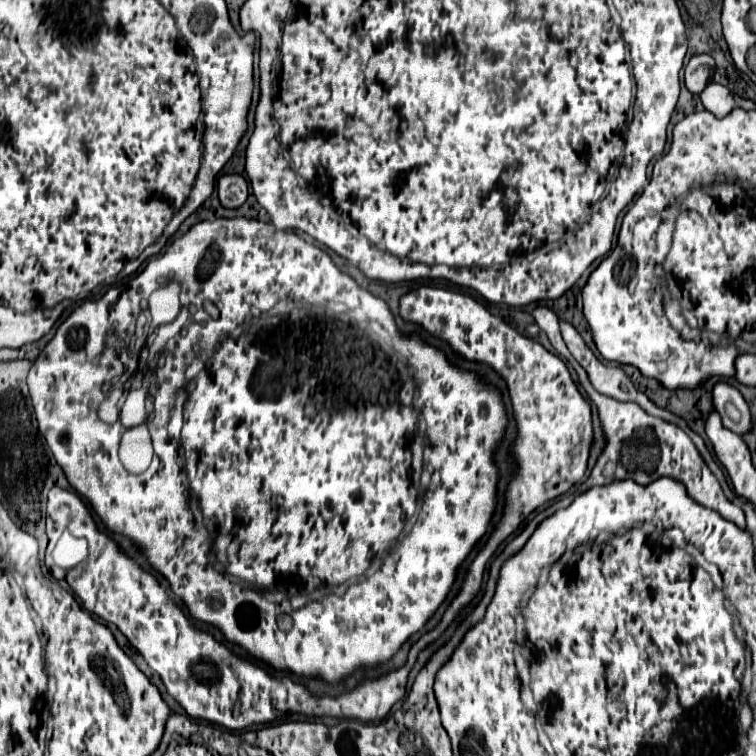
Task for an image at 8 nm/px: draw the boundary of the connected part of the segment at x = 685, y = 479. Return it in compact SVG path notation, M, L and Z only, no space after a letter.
M537 307L533 311L533 317L537 321L537 325L547 333L553 349L565 357L573 369L577 371L577 377L579 377L579 383L581 387L585 389L585 393L589 395L589 399L595 403L597 407L597 413L599 413L599 421L601 421L601 429L605 433L605 439L607 439L607 445L603 449L603 453L599 455L595 467L591 469L591 475L587 477L587 481L583 485L577 487L577 491L573 495L579 495L587 489L591 489L593 485L605 485L605 483L611 483L613 479L635 479L635 483L639 485L649 485L651 481L655 481L657 477L675 477L677 481L681 481L689 495L709 507L709 509L715 509L717 513L721 513L725 519L737 523L739 527L745 525L745 515L743 515L743 509L733 505L721 491L721 485L717 481L717 477L711 473L711 469L707 467L707 463L703 461L701 453L697 451L695 443L687 437L687 433L677 427L675 423L669 423L665 419L659 419L659 417L653 417L653 415L647 415L637 403L623 403L623 401L617 401L617 399L609 399L605 395L599 395L597 391L593 391L585 371L581 369L581 365L573 359L573 355L569 353L569 349L565 347L565 341L559 333L559 317L547 309L547 307Z

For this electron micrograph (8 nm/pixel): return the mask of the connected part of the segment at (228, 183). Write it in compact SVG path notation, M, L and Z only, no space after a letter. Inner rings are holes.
M221 175L217 181L219 201L227 209L237 209L247 199L247 181L241 175Z

